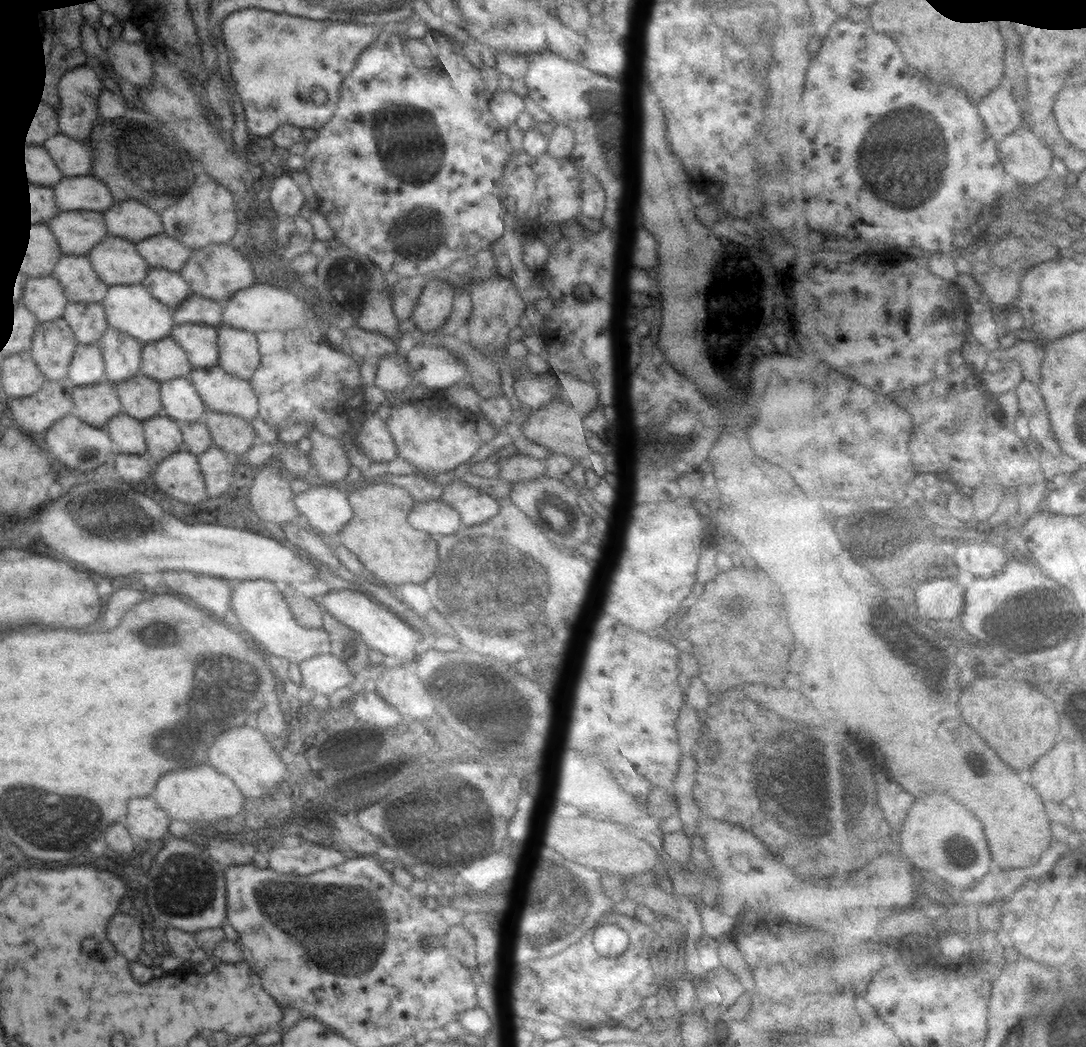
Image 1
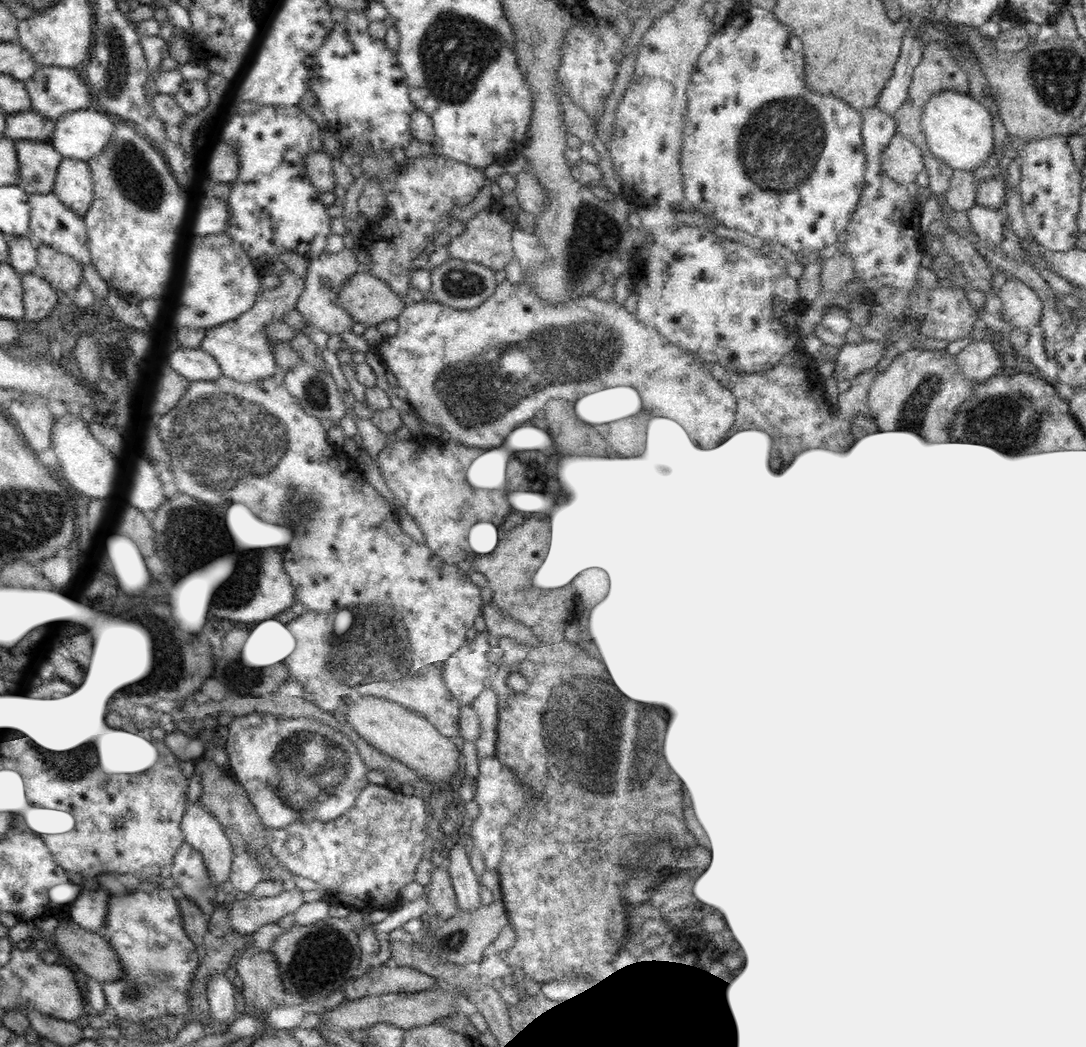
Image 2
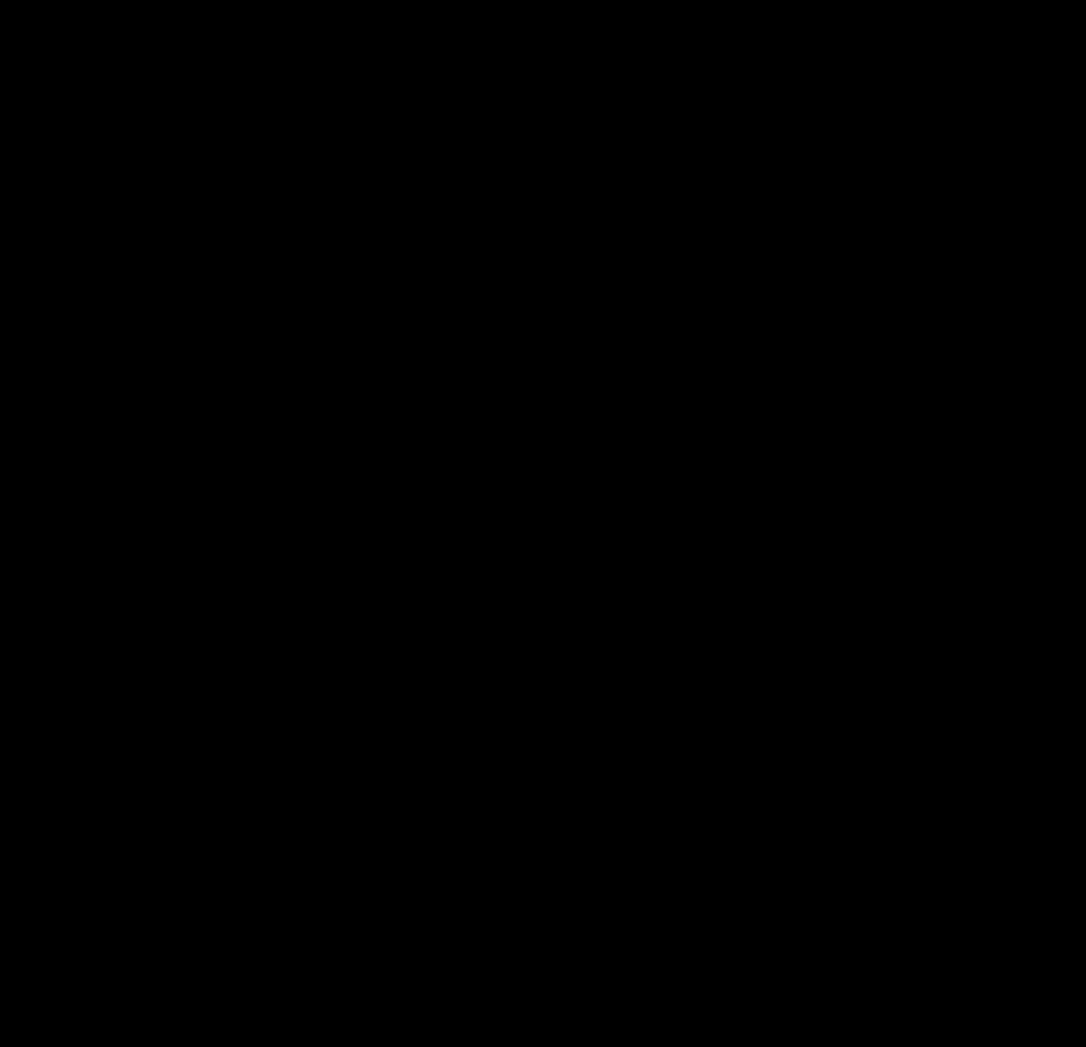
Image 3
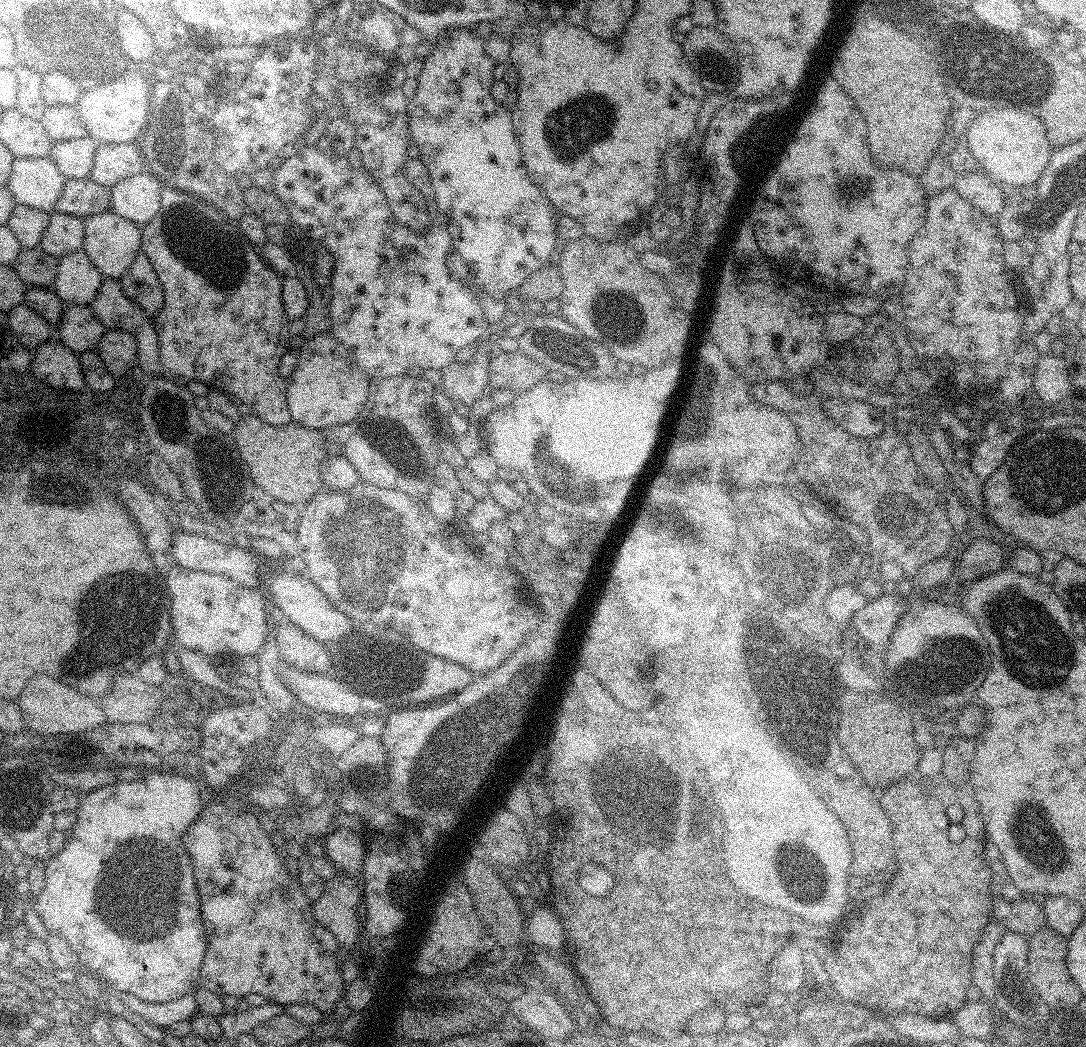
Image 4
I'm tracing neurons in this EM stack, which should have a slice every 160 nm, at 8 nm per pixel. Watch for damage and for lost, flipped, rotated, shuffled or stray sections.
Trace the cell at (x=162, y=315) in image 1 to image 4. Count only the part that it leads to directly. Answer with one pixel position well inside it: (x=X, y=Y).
(x=36, y=184)

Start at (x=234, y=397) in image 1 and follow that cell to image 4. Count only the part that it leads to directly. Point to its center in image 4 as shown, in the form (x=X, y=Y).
(x=116, y=312)

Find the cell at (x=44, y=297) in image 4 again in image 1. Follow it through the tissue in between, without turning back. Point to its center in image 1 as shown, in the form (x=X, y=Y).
(x=162, y=436)

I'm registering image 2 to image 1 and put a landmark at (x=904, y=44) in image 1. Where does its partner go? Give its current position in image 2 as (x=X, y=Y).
(x=800, y=32)

